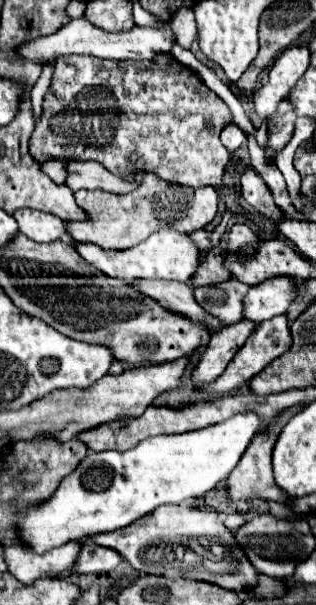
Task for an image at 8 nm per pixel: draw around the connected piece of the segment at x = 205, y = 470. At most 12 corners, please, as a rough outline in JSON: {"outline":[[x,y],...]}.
{"outline":[[259,426],[209,428],[89,452],[19,514],[41,554],[201,498]]}

